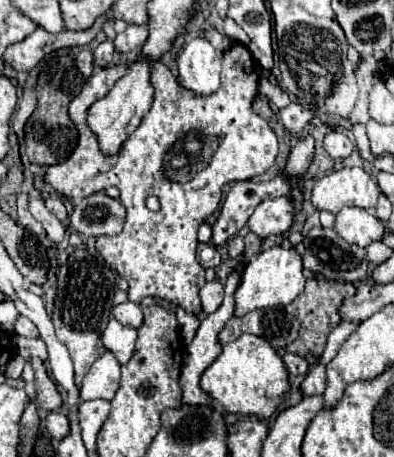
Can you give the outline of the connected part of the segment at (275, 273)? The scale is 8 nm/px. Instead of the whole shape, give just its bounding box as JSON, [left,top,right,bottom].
[236,244,304,316]

